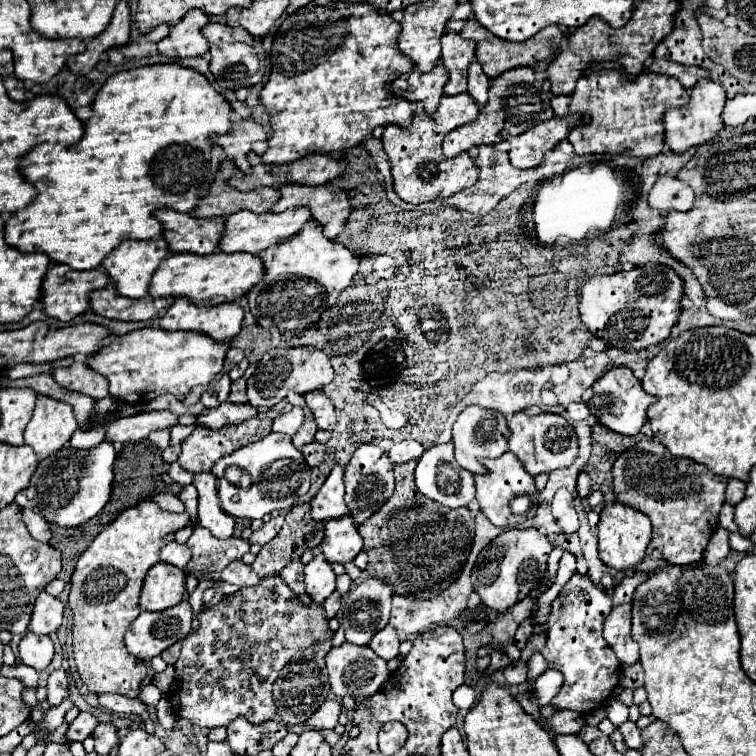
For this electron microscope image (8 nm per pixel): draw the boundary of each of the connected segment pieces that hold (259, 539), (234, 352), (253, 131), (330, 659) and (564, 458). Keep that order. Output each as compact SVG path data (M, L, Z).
M278 515L278 517L272 517L268 523L264 523L258 531L254 531L252 533L252 537L250 537L250 543L256 543L256 545L266 545L278 531L280 531L280 527L282 527L282 523L284 523L284 517L282 515Z
M232 347L232 349L226 353L226 361L224 361L224 369L222 369L222 371L228 373L228 371L230 371L234 365L238 365L242 359L244 359L242 349L234 349L234 347Z
M250 119L236 121L226 135L214 137L214 143L220 145L226 151L228 159L232 159L236 167L242 169L244 173L252 173L252 165L248 163L246 155L250 153L256 141L266 141L266 131L262 129L260 123Z
M342 643L340 647L332 647L328 651L326 669L328 669L330 689L338 699L346 695L352 695L354 699L366 699L374 695L390 675L386 669L386 661L380 659L370 647L360 647L360 645L350 645L350 643Z
M524 411L514 413L512 419L508 419L508 427L512 431L508 445L510 451L520 459L524 469L530 475L550 473L554 469L562 469L572 465L572 461L578 455L578 437L574 433L574 427L556 413L540 413L540 415L526 415Z

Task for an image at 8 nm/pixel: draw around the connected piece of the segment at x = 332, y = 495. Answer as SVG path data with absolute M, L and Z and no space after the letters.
M336 465L330 471L324 485L320 487L320 491L316 493L316 497L312 499L310 507L312 507L312 517L316 521L338 519L338 517L348 515L348 509L346 509L346 503L344 503L342 475L344 475L344 467Z

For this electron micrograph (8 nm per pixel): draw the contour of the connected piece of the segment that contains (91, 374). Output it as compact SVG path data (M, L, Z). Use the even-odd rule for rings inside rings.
M74 361L70 367L56 369L52 375L62 387L66 387L70 391L84 393L92 399L108 397L108 379L104 379L104 375L96 373L84 361Z

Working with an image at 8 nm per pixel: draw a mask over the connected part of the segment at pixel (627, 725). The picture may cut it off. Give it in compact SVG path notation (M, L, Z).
M624 721L618 729L620 729L620 733L624 735L624 741L626 741L628 747L632 747L632 749L640 749L640 747L642 747L640 729L636 727L636 723L632 723L632 721Z

